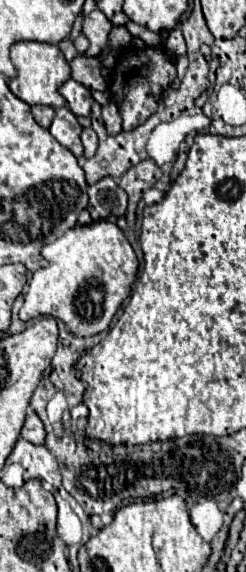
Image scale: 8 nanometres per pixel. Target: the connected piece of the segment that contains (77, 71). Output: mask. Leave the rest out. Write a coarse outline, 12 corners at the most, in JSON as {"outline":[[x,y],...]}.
{"outline":[[75,56],[71,78],[91,90],[107,90],[97,58]]}

